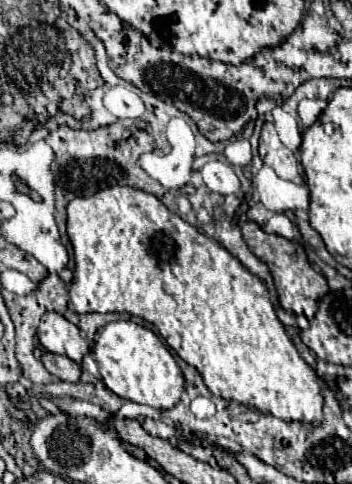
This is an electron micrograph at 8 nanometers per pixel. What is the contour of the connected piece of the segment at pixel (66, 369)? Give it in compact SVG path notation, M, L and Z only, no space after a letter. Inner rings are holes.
M46 351L42 355L42 363L60 381L70 381L70 383L80 381L80 367L78 367L78 363L74 363L72 359L68 359L64 355L56 355L56 353L48 353Z

